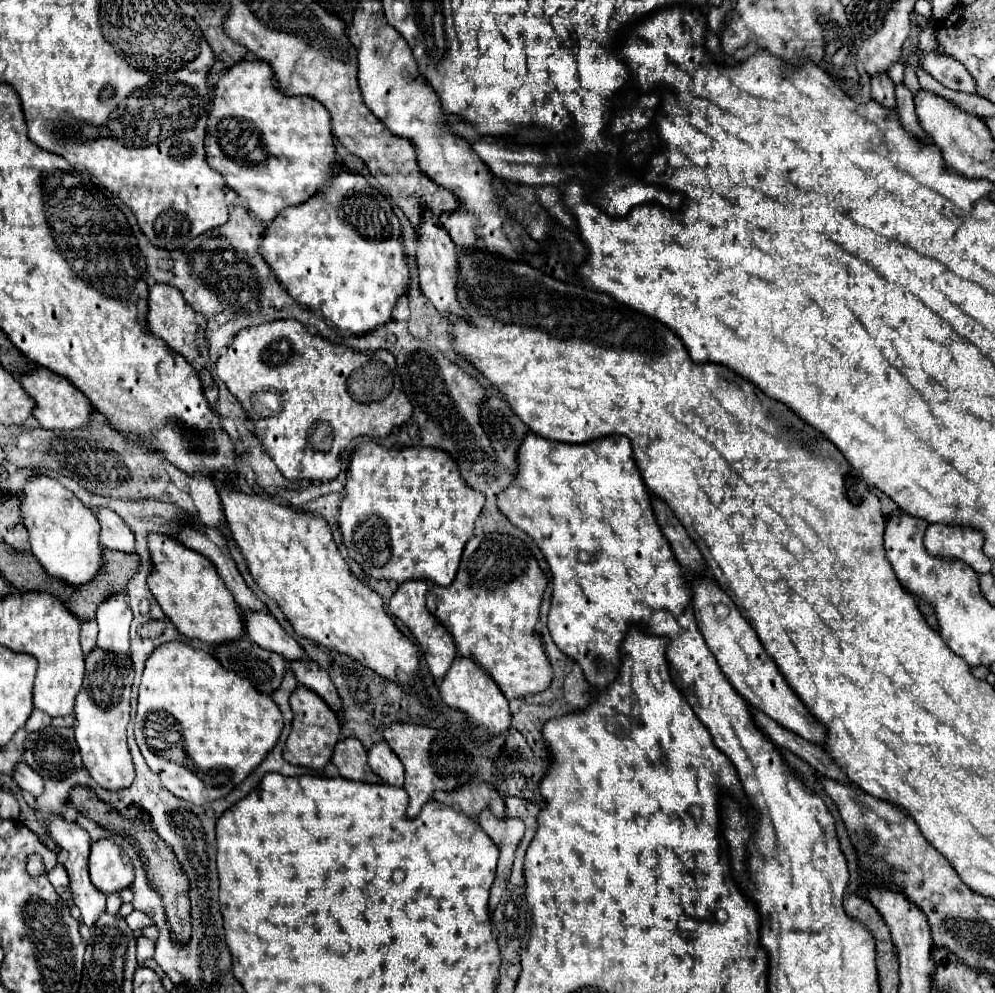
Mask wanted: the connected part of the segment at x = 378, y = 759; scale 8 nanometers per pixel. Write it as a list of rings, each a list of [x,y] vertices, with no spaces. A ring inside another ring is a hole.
[[[385,741],[375,743],[369,749],[369,765],[383,779],[383,783],[393,787],[403,787],[403,767],[397,755],[387,747]]]

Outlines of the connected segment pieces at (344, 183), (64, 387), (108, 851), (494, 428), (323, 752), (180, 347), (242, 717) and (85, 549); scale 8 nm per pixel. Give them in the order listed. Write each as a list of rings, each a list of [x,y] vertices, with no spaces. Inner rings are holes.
[[[335,165],[329,185],[311,195],[305,203],[285,207],[265,229],[261,237],[261,255],[287,293],[313,311],[319,311],[337,329],[361,335],[391,319],[391,309],[409,287],[409,271],[401,245],[399,219],[389,201],[373,191],[367,179],[345,165]]]
[[[35,367],[35,371],[21,377],[21,385],[35,399],[37,407],[33,411],[33,417],[41,423],[43,429],[79,429],[89,425],[89,421],[93,419],[95,407],[91,405],[91,401],[75,385],[71,385],[65,377],[53,373],[51,369]]]
[[[109,839],[91,845],[89,873],[93,885],[105,895],[121,891],[133,881],[133,865],[129,857]]]
[[[491,395],[481,405],[481,427],[487,433],[499,461],[515,473],[515,453],[529,431],[527,425],[511,411],[509,403],[497,395]]]
[[[301,685],[291,695],[291,709],[293,709],[293,729],[283,751],[285,761],[291,765],[303,765],[309,769],[323,769],[331,761],[333,749],[339,741],[341,723],[337,719],[337,713],[317,693]]]
[[[155,283],[149,287],[149,311],[147,311],[147,325],[149,325],[149,331],[157,337],[161,337],[173,351],[185,351],[185,359],[193,365],[193,367],[201,367],[201,379],[207,379],[207,381],[201,381],[203,383],[203,393],[209,401],[209,407],[213,409],[215,403],[217,403],[217,385],[215,381],[211,379],[209,375],[209,353],[207,353],[207,341],[205,341],[205,327],[207,327],[207,319],[193,311],[181,291],[177,291],[175,287],[171,285],[165,285],[165,283]]]
[[[169,641],[169,643],[163,643],[161,647],[157,647],[157,651],[153,651],[153,655],[149,655],[147,663],[145,663],[145,671],[143,671],[143,679],[141,679],[141,687],[139,687],[139,707],[137,707],[137,715],[135,715],[135,739],[137,739],[137,745],[149,765],[149,769],[153,773],[159,775],[161,783],[177,797],[193,803],[193,805],[205,805],[209,801],[215,801],[215,799],[221,799],[225,797],[227,793],[231,793],[231,789],[235,789],[265,757],[267,753],[275,747],[279,735],[281,735],[281,729],[283,729],[283,715],[277,707],[277,703],[257,691],[249,679],[243,679],[241,675],[233,673],[233,671],[227,671],[209,651],[203,651],[203,649],[193,649],[191,645],[187,643],[181,643],[181,641]]]
[[[45,475],[31,477],[23,487],[25,499],[23,521],[29,531],[29,543],[33,555],[45,567],[51,577],[57,577],[71,585],[73,589],[81,589],[89,581],[93,581],[105,567],[103,561],[103,545],[101,545],[101,525],[91,509],[87,509],[69,489],[65,489],[59,481],[49,479]]]

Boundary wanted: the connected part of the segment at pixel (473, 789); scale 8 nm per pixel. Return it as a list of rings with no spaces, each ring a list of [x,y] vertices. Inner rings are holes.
[[[489,783],[465,785],[457,791],[451,791],[451,793],[435,791],[433,799],[437,799],[439,803],[443,803],[443,805],[455,809],[455,811],[461,811],[461,813],[465,813],[467,817],[473,817],[473,819],[477,819],[483,809],[491,809],[497,819],[503,819],[505,811],[507,811],[503,797]]]

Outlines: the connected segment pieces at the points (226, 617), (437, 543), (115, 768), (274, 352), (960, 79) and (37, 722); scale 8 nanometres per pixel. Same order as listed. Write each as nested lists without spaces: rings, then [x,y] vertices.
[[[157,533],[149,535],[149,549],[155,563],[153,575],[149,577],[149,589],[181,635],[209,645],[237,641],[247,635],[241,609],[207,557]]]
[[[363,443],[351,457],[345,497],[339,507],[339,529],[349,557],[355,559],[367,577],[381,581],[423,579],[447,587],[457,573],[465,543],[473,537],[475,521],[485,497],[473,491],[459,475],[459,467],[445,451],[429,447],[385,449],[377,443]]]
[[[95,649],[89,653],[85,659],[85,677],[83,677],[83,687],[77,695],[75,701],[75,741],[81,751],[81,759],[89,775],[95,779],[97,785],[101,785],[107,791],[119,791],[125,789],[133,783],[135,779],[135,765],[127,747],[127,737],[125,729],[129,723],[129,695],[131,695],[131,685],[133,677],[119,675],[119,663],[117,655],[105,655],[105,651]]]
[[[281,319],[239,331],[233,343],[217,359],[215,371],[227,389],[239,399],[249,421],[253,421],[259,445],[291,481],[335,479],[341,469],[339,457],[355,437],[371,435],[381,439],[395,427],[407,423],[413,413],[413,407],[403,393],[395,359],[387,349],[359,353],[319,335],[311,335],[297,319]]]
[[[927,53],[923,59],[923,67],[927,73],[931,73],[941,85],[953,89],[953,91],[963,91],[963,93],[977,93],[977,83],[971,77],[971,73],[957,63],[955,59],[949,59],[943,53]]]
[[[33,711],[25,723],[25,729],[27,729],[27,733],[35,733],[35,731],[41,731],[49,723],[51,723],[51,719],[47,715],[43,715],[43,711]]]

